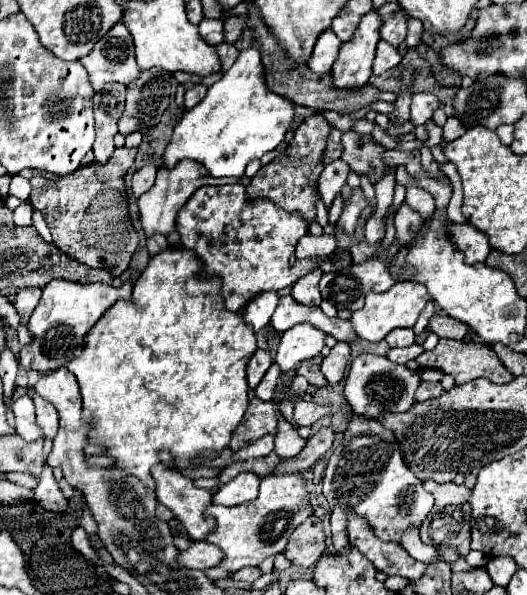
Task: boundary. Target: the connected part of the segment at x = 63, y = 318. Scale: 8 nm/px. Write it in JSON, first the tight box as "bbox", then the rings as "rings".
{"bbox":[20,280,132,372],"rings":[[[52,280],[30,316],[28,332],[32,334],[32,342],[20,352],[20,366],[26,370],[48,372],[54,368],[66,366],[74,356],[82,352],[82,340],[86,332],[100,320],[100,316],[118,300],[132,298],[132,284],[124,282],[120,288],[106,284],[70,284],[68,280]]]}

